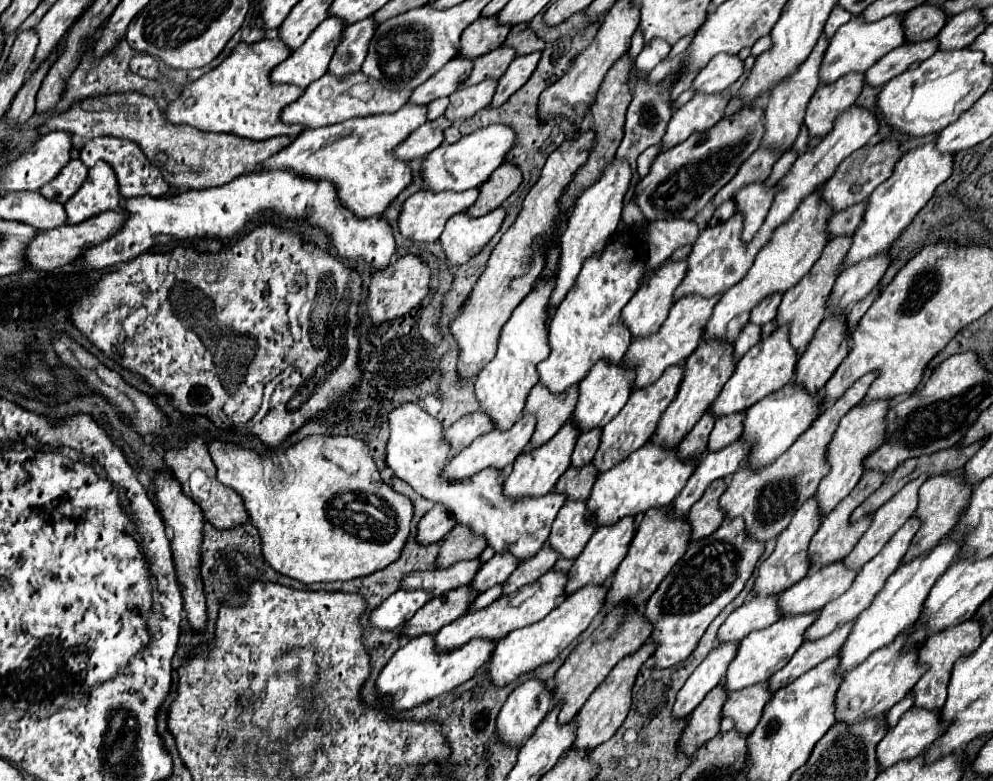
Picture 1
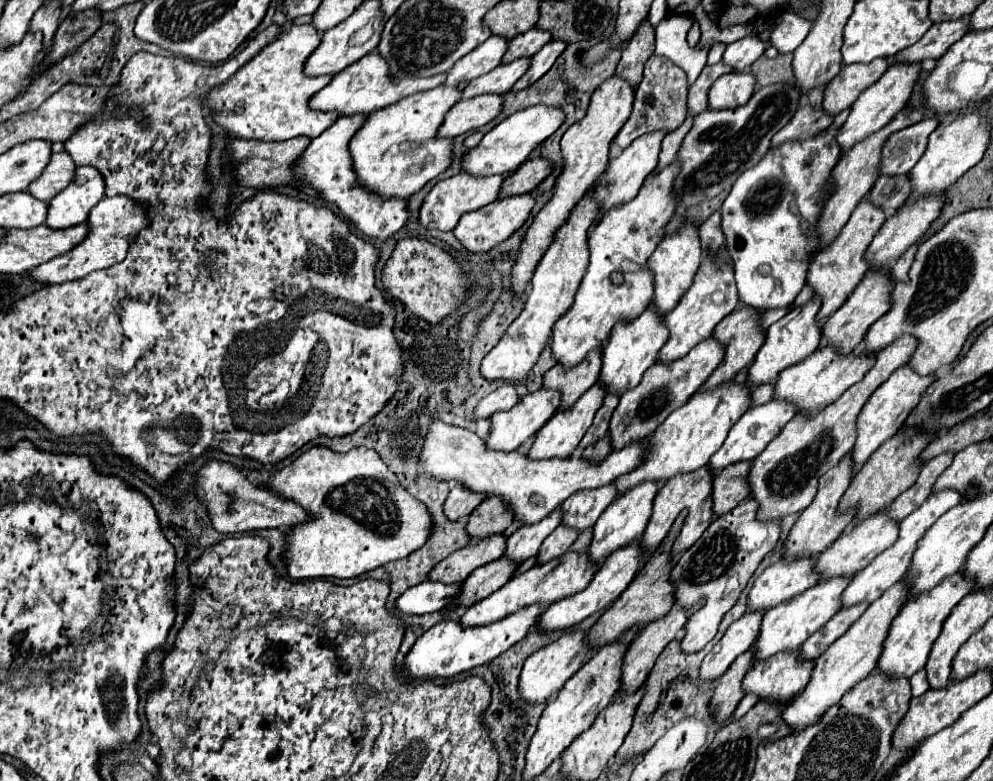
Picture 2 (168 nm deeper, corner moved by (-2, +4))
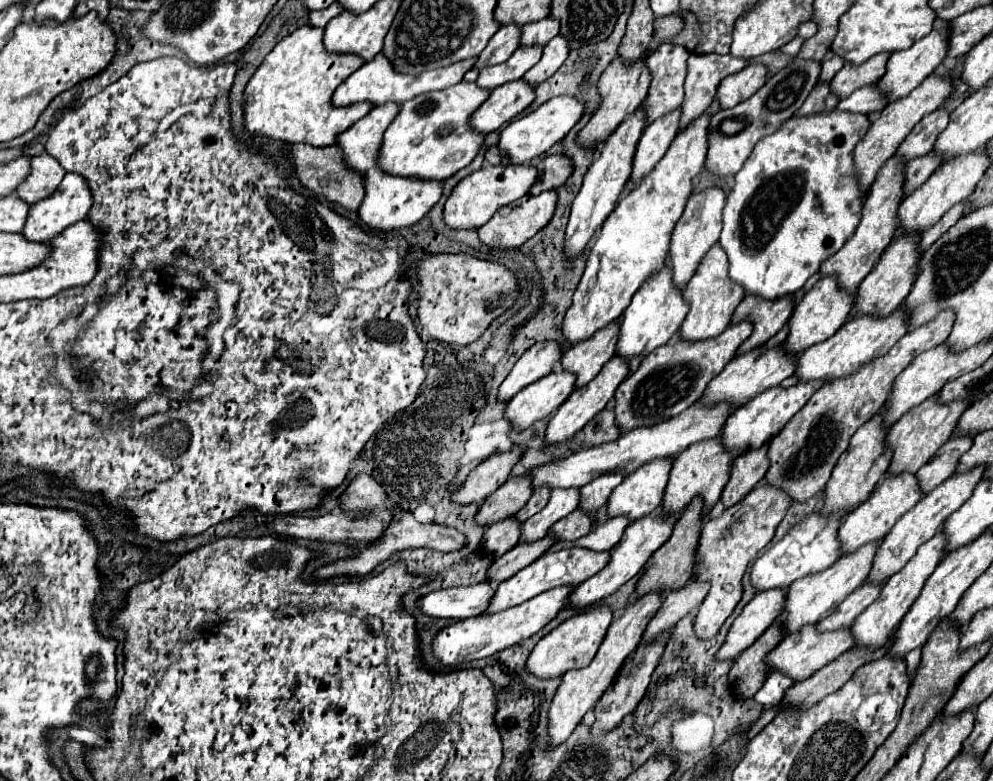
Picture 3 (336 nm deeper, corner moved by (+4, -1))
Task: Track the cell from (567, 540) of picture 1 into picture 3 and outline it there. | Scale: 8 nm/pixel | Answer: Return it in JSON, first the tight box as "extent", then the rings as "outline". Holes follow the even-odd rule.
{"extent":[578,474,624,514],"outline":[[[602,474],[602,476],[598,476],[596,480],[592,480],[590,484],[582,486],[578,508],[580,508],[582,512],[586,512],[586,514],[598,512],[598,508],[602,508],[602,506],[608,502],[612,490],[614,490],[622,480],[624,480],[622,474]]]}

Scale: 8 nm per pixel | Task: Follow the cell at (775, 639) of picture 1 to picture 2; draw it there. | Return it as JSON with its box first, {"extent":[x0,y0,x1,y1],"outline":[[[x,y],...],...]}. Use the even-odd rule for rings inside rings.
{"extent":[756,577,852,661],"outline":[[[832,577],[832,581],[818,581],[812,589],[806,589],[806,593],[800,593],[800,597],[792,597],[792,601],[784,601],[784,605],[776,605],[768,609],[768,613],[762,619],[760,637],[756,639],[756,661],[768,659],[774,653],[786,651],[786,649],[798,649],[812,633],[816,633],[834,613],[840,609],[840,597],[844,589],[848,587],[852,577]]]}

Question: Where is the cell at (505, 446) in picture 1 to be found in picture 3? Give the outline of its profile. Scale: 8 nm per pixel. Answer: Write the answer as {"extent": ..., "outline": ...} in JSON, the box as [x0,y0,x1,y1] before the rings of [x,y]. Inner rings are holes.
{"extent":[504,370,574,432],"outline":[[[556,370],[548,376],[532,382],[520,390],[504,410],[504,418],[512,424],[516,432],[524,432],[540,418],[554,414],[554,410],[570,396],[574,390],[574,374]]]}

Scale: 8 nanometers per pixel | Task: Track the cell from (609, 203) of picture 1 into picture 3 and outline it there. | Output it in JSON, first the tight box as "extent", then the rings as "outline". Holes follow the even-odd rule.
{"extent":[628,110,680,186],"outline":[[[674,110],[674,114],[666,114],[666,118],[658,118],[658,122],[652,122],[642,132],[642,138],[634,152],[632,174],[628,182],[636,186],[646,174],[650,174],[650,170],[654,170],[654,166],[666,154],[668,146],[672,144],[678,132],[678,120],[680,120],[680,110]]]}

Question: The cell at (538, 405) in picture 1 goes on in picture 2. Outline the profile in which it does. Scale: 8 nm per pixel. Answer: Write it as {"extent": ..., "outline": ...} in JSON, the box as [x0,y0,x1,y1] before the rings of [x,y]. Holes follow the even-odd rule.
{"extent":[544,349,602,409],"outline":[[[596,349],[596,353],[588,353],[588,357],[580,365],[574,365],[574,369],[560,369],[560,365],[554,365],[544,375],[544,387],[562,391],[560,409],[568,409],[570,405],[574,405],[580,395],[596,383],[596,373],[600,373],[600,353],[602,349]]]}

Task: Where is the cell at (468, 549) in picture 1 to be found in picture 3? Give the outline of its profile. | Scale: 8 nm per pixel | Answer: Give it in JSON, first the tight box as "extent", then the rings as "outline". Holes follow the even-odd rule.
{"extent":[476,478,532,526],"outline":[[[508,478],[494,494],[490,494],[476,514],[478,526],[492,526],[500,520],[512,518],[532,496],[530,482],[522,482],[522,478]]]}

